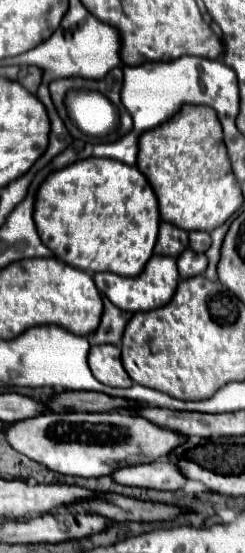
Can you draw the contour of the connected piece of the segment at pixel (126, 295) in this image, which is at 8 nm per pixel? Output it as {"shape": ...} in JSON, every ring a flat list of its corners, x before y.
{"shape":[[152,255,152,259,146,263,144,271,138,277,118,277,114,273,96,273,94,281,96,281,96,287,112,303,116,303,116,307,120,307,122,311,138,313,138,311,152,311,152,309,164,307,174,297,180,275,178,275,178,267,176,267,176,259]]}

